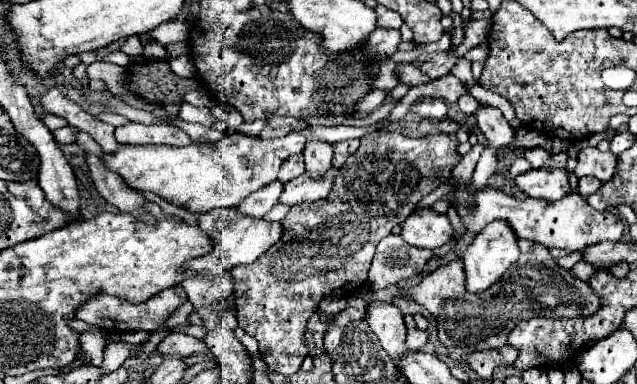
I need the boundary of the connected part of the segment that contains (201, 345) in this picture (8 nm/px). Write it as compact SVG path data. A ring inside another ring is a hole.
M171 332L167 338L157 346L157 352L163 356L195 356L195 354L205 354L207 346L203 340L183 334L183 332Z

